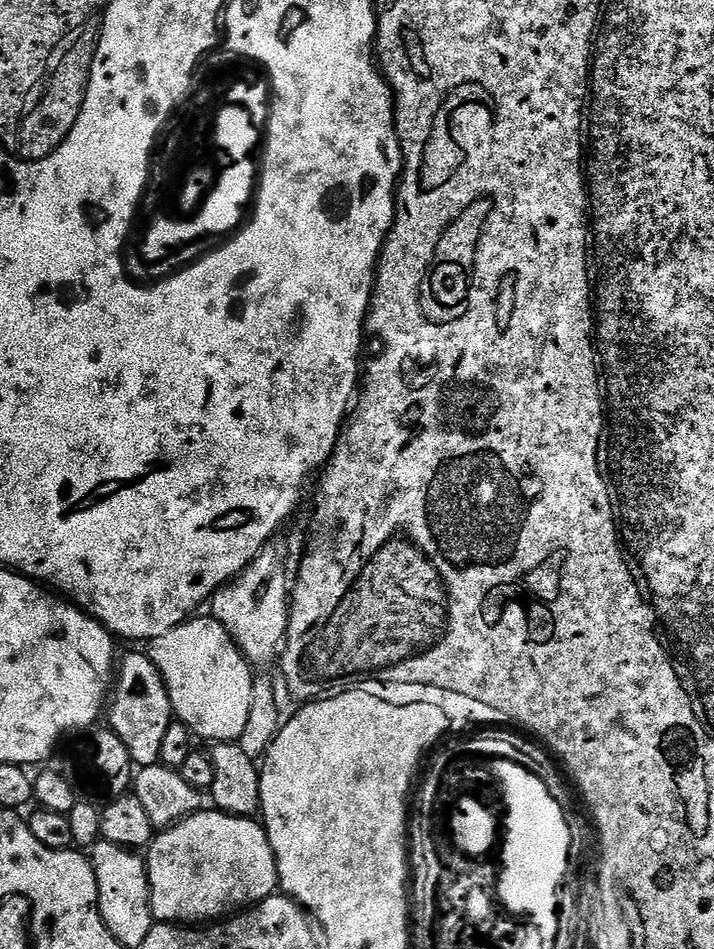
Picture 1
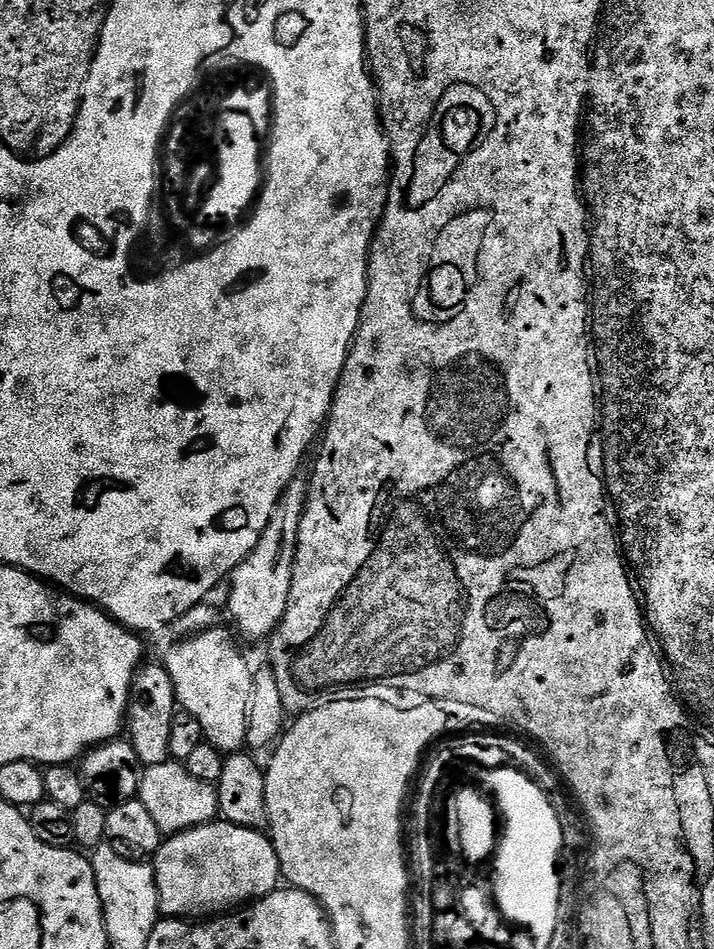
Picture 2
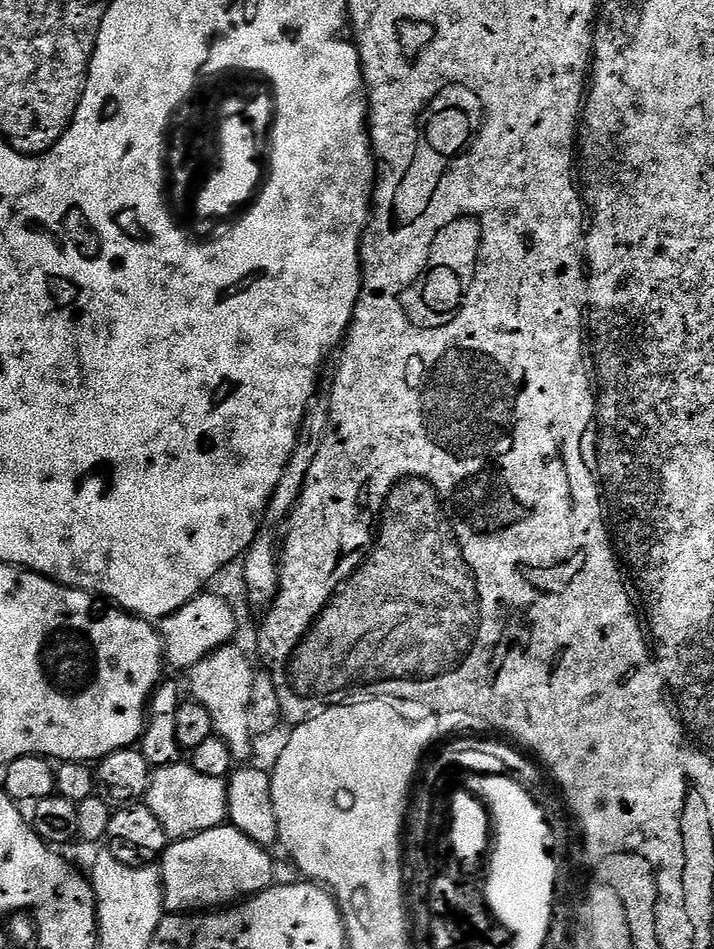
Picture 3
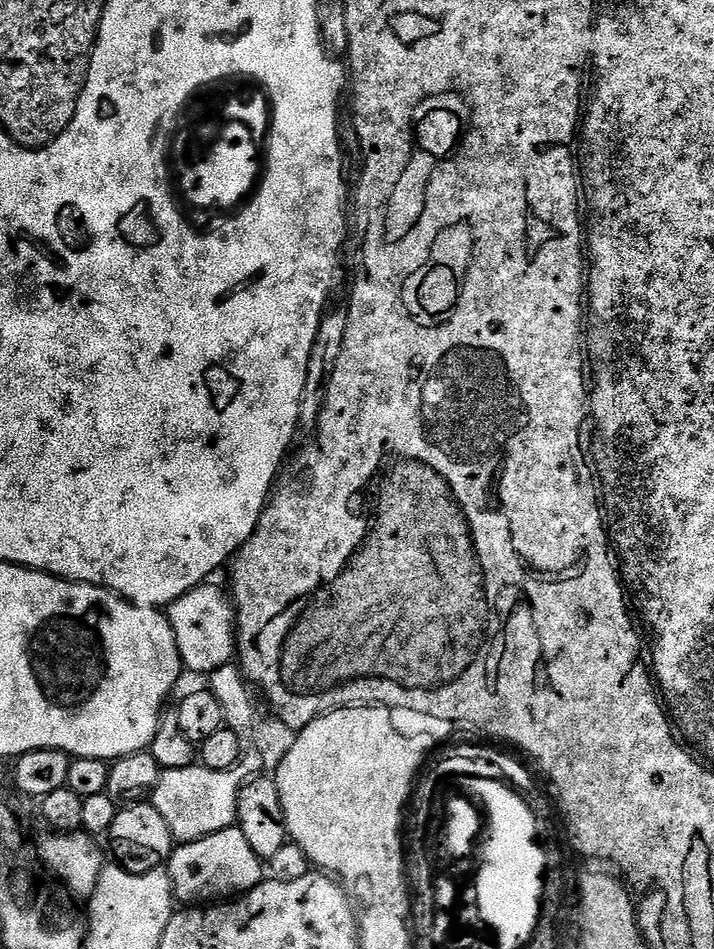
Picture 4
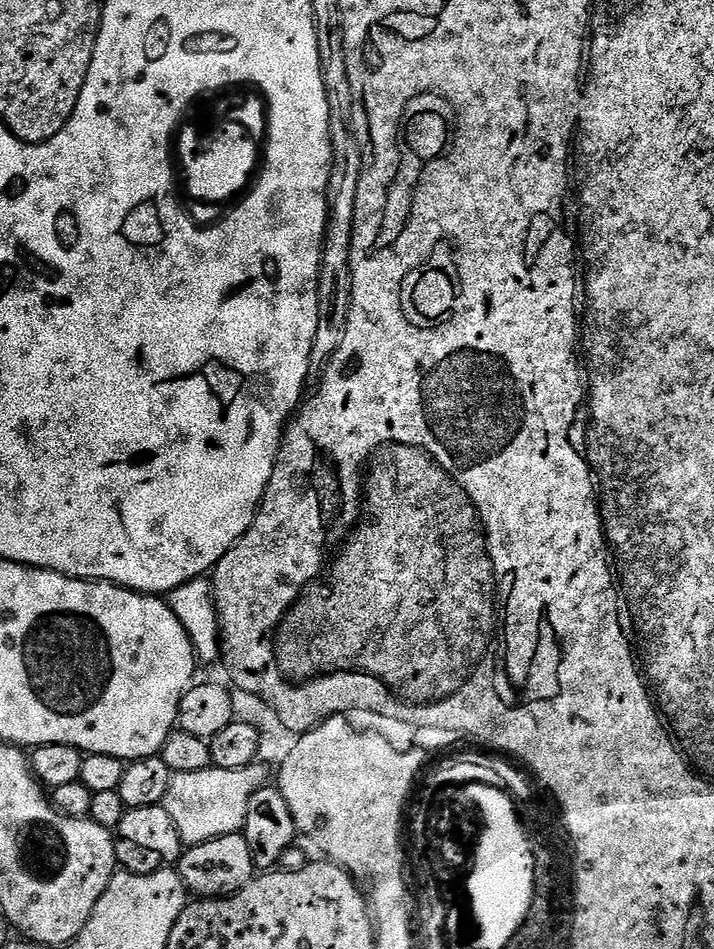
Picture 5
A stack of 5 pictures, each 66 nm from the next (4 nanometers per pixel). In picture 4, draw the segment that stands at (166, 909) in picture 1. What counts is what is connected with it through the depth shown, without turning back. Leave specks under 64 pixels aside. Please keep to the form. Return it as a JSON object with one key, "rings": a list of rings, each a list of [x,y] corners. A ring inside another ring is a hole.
{"rings":[[[236,826],[210,834],[198,842],[179,845],[166,864],[172,880],[172,895],[184,906],[193,902],[220,902],[225,898],[239,897],[265,879],[264,868],[258,854],[250,850],[246,834],[242,834]]]}

